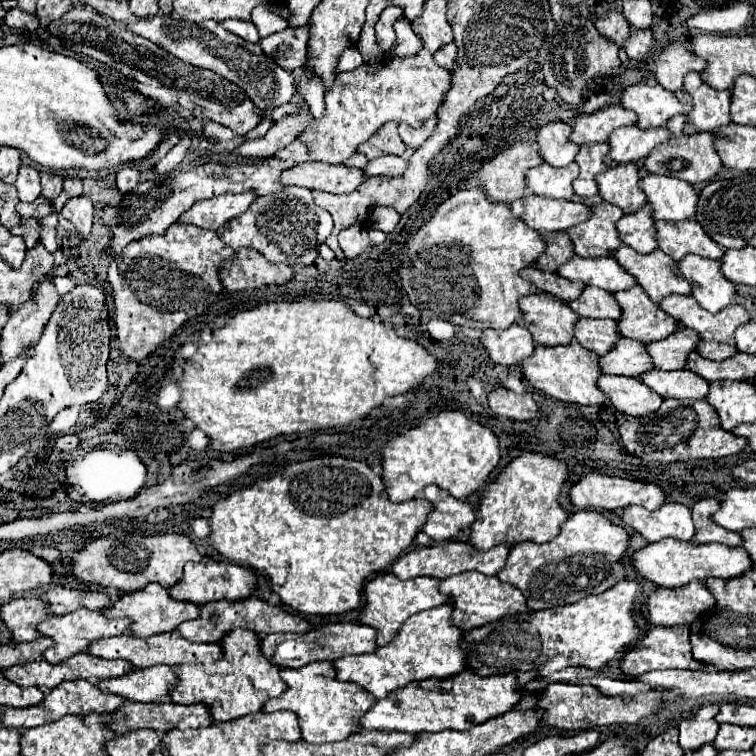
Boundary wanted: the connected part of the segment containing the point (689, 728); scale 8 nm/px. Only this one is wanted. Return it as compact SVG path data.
M704 705L698 709L698 713L692 719L684 719L678 729L680 729L680 747L684 751L694 751L700 749L706 743L712 743L716 733L718 733L718 723L714 721L718 713L718 705Z

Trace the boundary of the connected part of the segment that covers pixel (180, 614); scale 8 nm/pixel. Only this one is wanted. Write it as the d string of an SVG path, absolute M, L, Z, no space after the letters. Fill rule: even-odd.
M150 583L140 591L134 593L126 593L120 599L114 601L114 605L110 605L110 609L102 609L102 613L106 613L106 617L130 617L130 621L134 621L134 625L130 625L130 633L132 635L156 635L156 633L164 633L164 631L174 631L180 623L188 621L188 619L196 619L198 617L198 605L194 603L186 603L186 601L174 601L168 595L168 589L164 589L158 583Z

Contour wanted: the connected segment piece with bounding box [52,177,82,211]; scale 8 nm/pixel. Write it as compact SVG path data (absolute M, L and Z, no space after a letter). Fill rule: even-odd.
M66 177L64 179L64 189L62 189L62 193L52 201L52 205L54 205L54 209L62 209L62 205L64 205L64 201L68 201L70 197L78 197L82 193L82 179L80 177Z

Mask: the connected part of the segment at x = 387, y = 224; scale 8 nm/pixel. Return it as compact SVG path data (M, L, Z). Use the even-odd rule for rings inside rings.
M374 207L372 213L370 213L368 227L390 233L398 225L398 221L400 221L400 215L398 215L398 211L394 207Z

